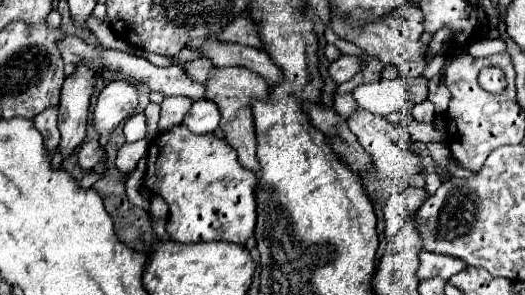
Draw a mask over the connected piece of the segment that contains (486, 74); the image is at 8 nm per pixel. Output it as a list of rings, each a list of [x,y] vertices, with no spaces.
[[[488,66],[488,68],[482,68],[480,70],[480,78],[478,78],[480,86],[488,92],[502,92],[504,90],[504,74],[500,68],[494,68],[494,66]]]

